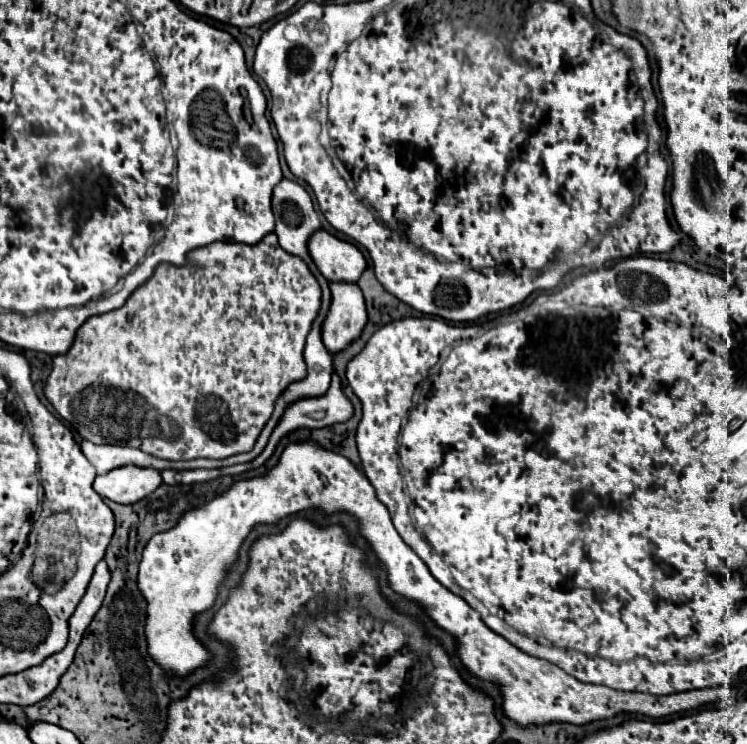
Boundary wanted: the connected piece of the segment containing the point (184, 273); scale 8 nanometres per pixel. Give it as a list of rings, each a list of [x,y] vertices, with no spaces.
[[[267,234],[257,246],[237,246],[235,242],[213,242],[209,250],[197,250],[197,254],[193,254],[193,262],[197,262],[193,270],[159,266],[157,274],[149,282],[145,282],[145,286],[141,286],[141,290],[137,290],[137,294],[133,294],[133,298],[129,298],[129,302],[121,310],[89,318],[81,326],[81,330],[77,330],[77,338],[69,354],[53,358],[53,370],[47,378],[45,396],[53,404],[57,414],[63,420],[67,420],[81,434],[81,438],[91,440],[95,444],[117,444],[117,446],[139,448],[145,450],[147,454],[165,460],[227,458],[251,450],[253,442],[257,440],[261,428],[269,418],[269,412],[273,412],[273,402],[277,394],[281,394],[281,390],[285,390],[289,382],[301,380],[305,376],[305,360],[303,360],[305,338],[309,334],[309,326],[313,324],[311,320],[317,316],[317,310],[321,306],[321,288],[315,276],[309,272],[307,264],[299,256],[285,254],[275,234]]]

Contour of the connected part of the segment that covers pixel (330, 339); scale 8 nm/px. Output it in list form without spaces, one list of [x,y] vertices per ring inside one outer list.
[[[329,282],[331,306],[321,326],[321,338],[325,348],[335,354],[361,336],[367,322],[365,300],[357,284]]]

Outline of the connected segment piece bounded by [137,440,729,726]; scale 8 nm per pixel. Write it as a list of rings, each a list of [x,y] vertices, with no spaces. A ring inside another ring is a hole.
[[[313,440],[287,444],[281,458],[279,458],[279,462],[265,476],[235,482],[229,490],[217,494],[209,502],[183,512],[181,518],[177,520],[177,524],[171,530],[159,532],[147,542],[147,546],[143,550],[143,556],[141,556],[141,562],[139,562],[137,588],[141,590],[141,596],[147,602],[147,618],[145,618],[147,654],[153,658],[153,662],[165,674],[169,674],[171,678],[187,678],[197,668],[207,666],[207,662],[211,660],[211,652],[197,640],[197,636],[193,636],[193,618],[197,614],[207,612],[209,608],[213,608],[219,586],[225,582],[227,572],[237,562],[239,548],[245,542],[245,538],[249,536],[249,532],[257,524],[275,526],[279,520],[283,520],[291,514],[303,512],[303,510],[311,510],[311,508],[317,508],[327,516],[335,514],[335,512],[347,512],[349,516],[355,518],[355,522],[359,526],[359,534],[367,540],[367,544],[373,550],[373,554],[377,556],[377,560],[385,566],[387,582],[393,588],[393,592],[407,598],[409,602],[421,604],[425,608],[425,614],[441,630],[455,636],[455,642],[457,642],[455,654],[461,660],[461,664],[475,678],[493,682],[501,688],[503,714],[509,720],[513,720],[517,726],[543,726],[543,724],[551,724],[551,722],[569,722],[569,724],[575,724],[575,726],[583,726],[583,724],[589,724],[589,722],[613,718],[621,712],[625,712],[625,714],[645,714],[649,718],[663,718],[663,716],[669,716],[669,714],[675,714],[675,712],[699,708],[699,706],[709,704],[709,702],[723,702],[723,698],[729,700],[729,688],[727,686],[713,686],[713,688],[703,688],[703,690],[677,692],[677,694],[669,694],[669,696],[653,696],[653,694],[641,694],[641,692],[617,692],[617,690],[611,690],[611,688],[605,688],[605,686],[593,686],[593,684],[579,682],[577,678],[565,674],[555,664],[551,664],[547,660],[537,660],[537,658],[521,652],[519,648],[509,644],[505,638],[501,638],[499,634],[489,630],[483,624],[481,616],[461,596],[453,594],[451,590],[447,590],[445,586],[441,586],[433,578],[433,574],[423,564],[423,560],[397,534],[385,504],[381,504],[377,500],[375,488],[371,486],[367,476],[361,470],[357,470],[357,466],[349,458],[345,458],[341,454],[335,454],[331,450],[325,450]]]

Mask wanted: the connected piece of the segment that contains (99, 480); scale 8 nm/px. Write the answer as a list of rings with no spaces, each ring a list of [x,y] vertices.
[[[129,464],[97,476],[93,482],[93,490],[101,498],[119,504],[133,504],[145,498],[147,494],[155,492],[161,482],[161,474],[155,468],[141,468]]]

